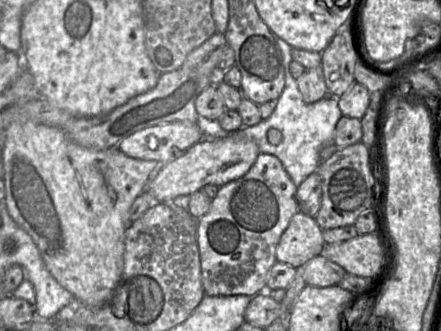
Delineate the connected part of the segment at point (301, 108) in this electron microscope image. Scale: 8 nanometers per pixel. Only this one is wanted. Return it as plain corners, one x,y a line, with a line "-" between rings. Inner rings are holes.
275,35
275,40
280,48
283,65
285,71
285,86
284,89
277,99
277,105
273,113
267,118
262,119
258,124
250,127
243,126
238,130
245,134
247,138
254,140
259,148
260,153
267,153
276,156
283,164
285,170
289,174
293,183
298,187
311,173
317,170
320,164
320,151
324,146
329,146
334,143
335,127
337,122
342,116
342,113
338,106
338,100
340,97
328,93
326,88
326,94
323,98
317,102
307,104
304,102
301,92
299,91
297,81
292,76
289,65
292,59
292,47
284,40
-
270,129
276,129
281,132
282,139
279,144
273,145
268,140
268,131

